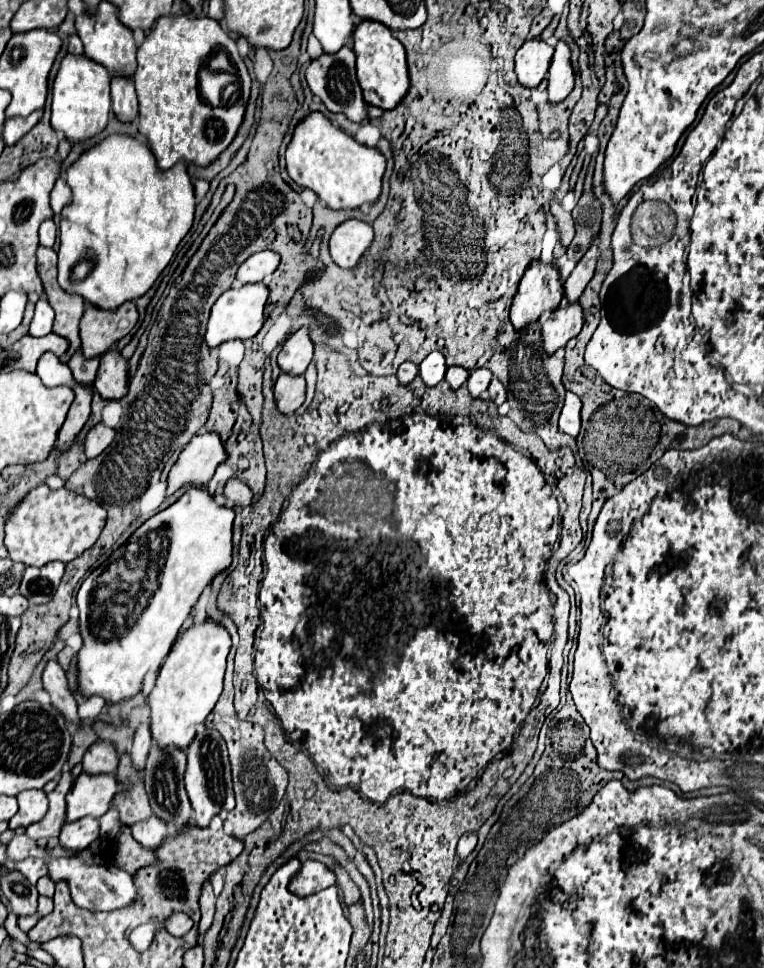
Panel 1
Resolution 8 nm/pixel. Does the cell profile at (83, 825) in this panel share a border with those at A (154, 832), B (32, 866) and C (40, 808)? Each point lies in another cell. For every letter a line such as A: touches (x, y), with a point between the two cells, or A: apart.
A: apart
B: apart
C: apart

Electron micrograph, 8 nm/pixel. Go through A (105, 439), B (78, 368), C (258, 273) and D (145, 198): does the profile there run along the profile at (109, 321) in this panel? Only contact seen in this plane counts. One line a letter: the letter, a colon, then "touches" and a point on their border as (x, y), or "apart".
A: apart
B: touches (86, 356)
C: apart
D: touches (106, 308)

